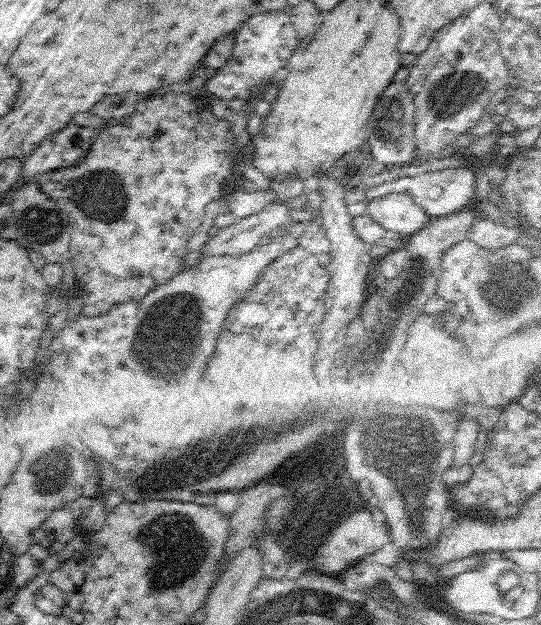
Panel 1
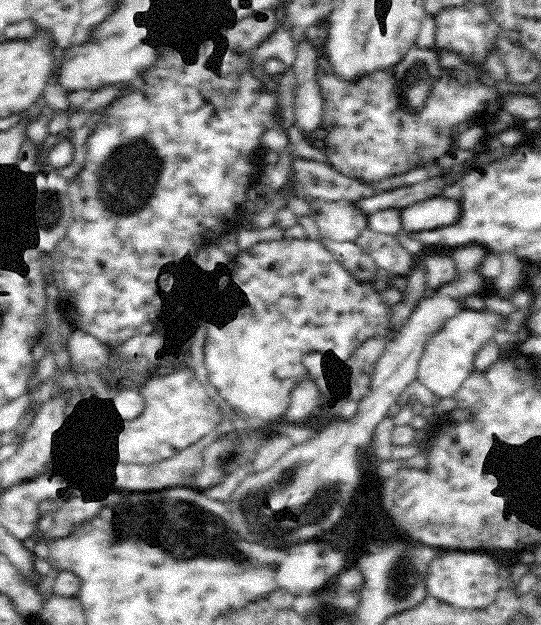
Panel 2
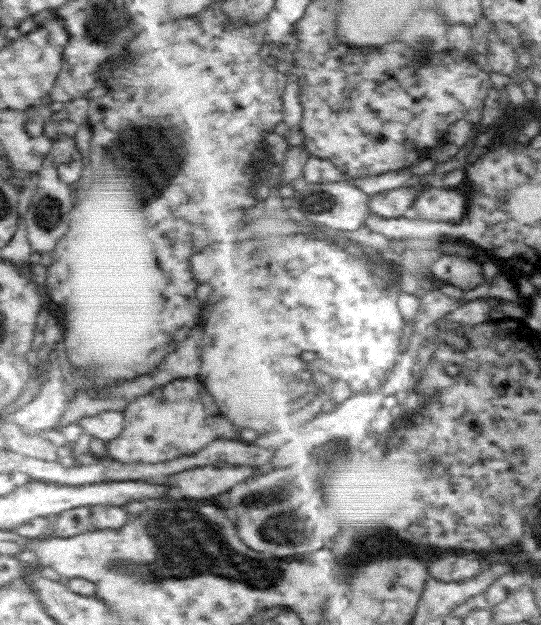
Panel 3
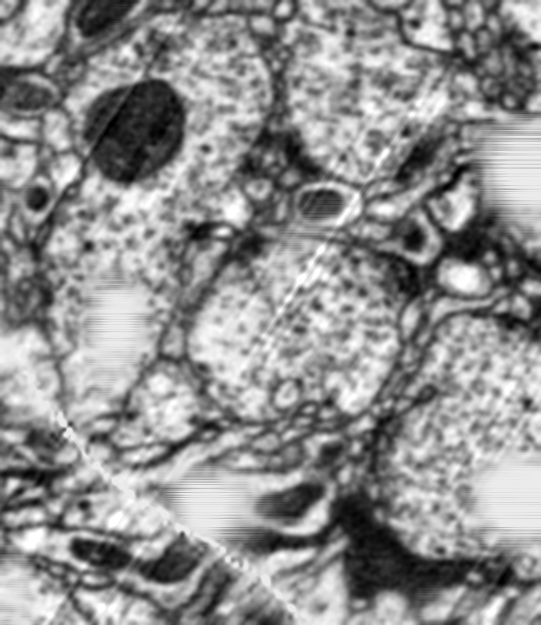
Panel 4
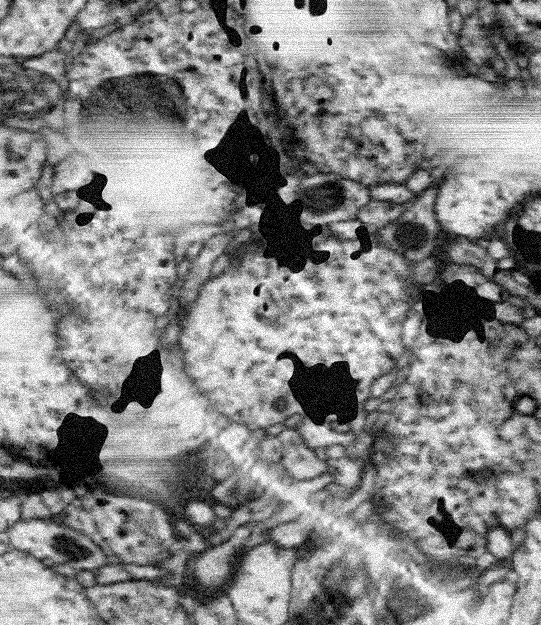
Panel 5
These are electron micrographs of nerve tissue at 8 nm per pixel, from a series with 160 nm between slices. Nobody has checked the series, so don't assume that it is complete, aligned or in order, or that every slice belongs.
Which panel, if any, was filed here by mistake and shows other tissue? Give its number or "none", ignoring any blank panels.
none

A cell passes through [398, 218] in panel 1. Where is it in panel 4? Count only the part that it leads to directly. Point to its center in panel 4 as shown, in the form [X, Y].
[454, 210]

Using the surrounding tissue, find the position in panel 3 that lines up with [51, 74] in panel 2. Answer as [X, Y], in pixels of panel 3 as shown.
[54, 84]

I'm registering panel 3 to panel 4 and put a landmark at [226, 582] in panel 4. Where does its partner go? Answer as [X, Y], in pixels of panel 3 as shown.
[221, 588]

